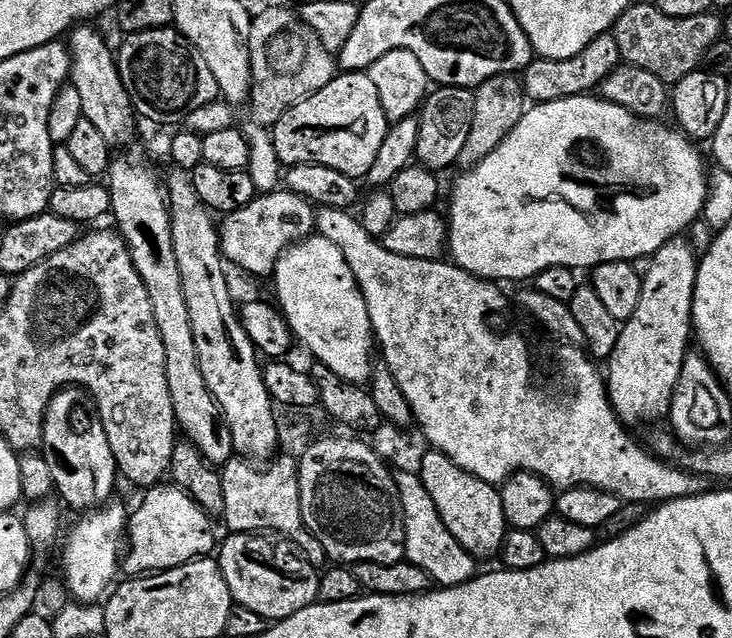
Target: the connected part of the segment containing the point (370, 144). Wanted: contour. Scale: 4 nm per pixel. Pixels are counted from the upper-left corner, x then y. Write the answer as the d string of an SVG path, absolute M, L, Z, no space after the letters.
M367 71L344 72L336 75L330 86L322 86L318 94L298 102L282 118L271 125L272 145L278 154L281 165L317 164L330 166L330 170L338 170L353 178L367 177L370 166L374 166L374 158L378 158L378 149L386 142L386 134L390 121L386 110L382 110L382 98L378 98L378 90L368 77Z

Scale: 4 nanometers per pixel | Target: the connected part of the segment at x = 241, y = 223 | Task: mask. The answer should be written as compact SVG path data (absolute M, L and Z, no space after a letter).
M287 190L257 195L250 206L234 210L223 217L219 225L220 250L229 265L237 264L252 276L271 277L280 255L294 244L308 239L316 232L316 213L313 205Z

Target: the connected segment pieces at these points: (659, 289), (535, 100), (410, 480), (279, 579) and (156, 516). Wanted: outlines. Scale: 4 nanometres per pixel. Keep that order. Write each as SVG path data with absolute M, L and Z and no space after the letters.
M684 238L668 240L650 257L650 270L643 276L642 299L638 301L638 310L634 310L634 318L623 321L618 342L614 346L614 354L610 354L606 362L608 400L616 411L616 417L625 426L656 424L672 411L674 386L678 386L678 374L682 374L682 362L688 357L690 345L694 340L692 307L699 269L698 254Z
M609 34L594 38L582 54L574 54L574 58L565 60L542 60L533 59L529 68L522 73L524 95L533 105L545 104L546 102L558 102L562 98L574 98L575 96L586 96L595 93L610 74L619 68L622 61L618 42L615 35Z
M397 471L395 477L404 511L404 554L407 563L426 570L433 585L440 588L453 588L473 580L478 575L478 562L469 552L462 550L454 534L446 530L446 522L442 522L442 514L438 514L438 506L434 506L434 498L430 498L426 486L422 486L419 475Z
M232 534L227 538L225 544L223 541L219 545L218 563L239 607L254 610L254 614L262 614L270 622L279 622L317 603L320 572L291 543L264 534Z
M161 482L143 493L144 501L131 513L126 533L123 571L129 577L165 572L197 558L213 555L218 539L212 533L213 517L171 482Z

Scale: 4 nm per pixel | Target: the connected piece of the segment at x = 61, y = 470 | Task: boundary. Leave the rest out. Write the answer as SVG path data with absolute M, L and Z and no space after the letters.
M62 388L48 403L42 455L50 462L50 471L54 474L55 495L65 505L68 503L77 508L77 513L102 508L113 499L112 491L118 481L116 459L110 450L96 402L83 388Z

